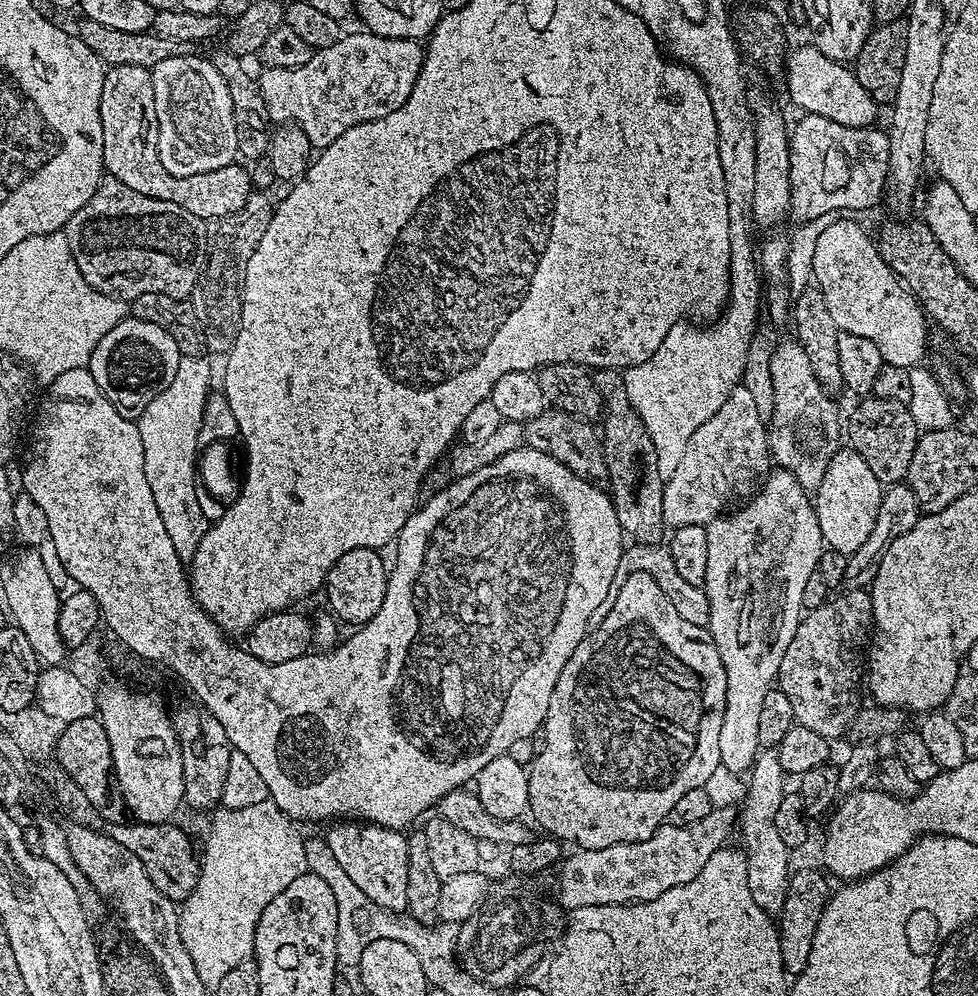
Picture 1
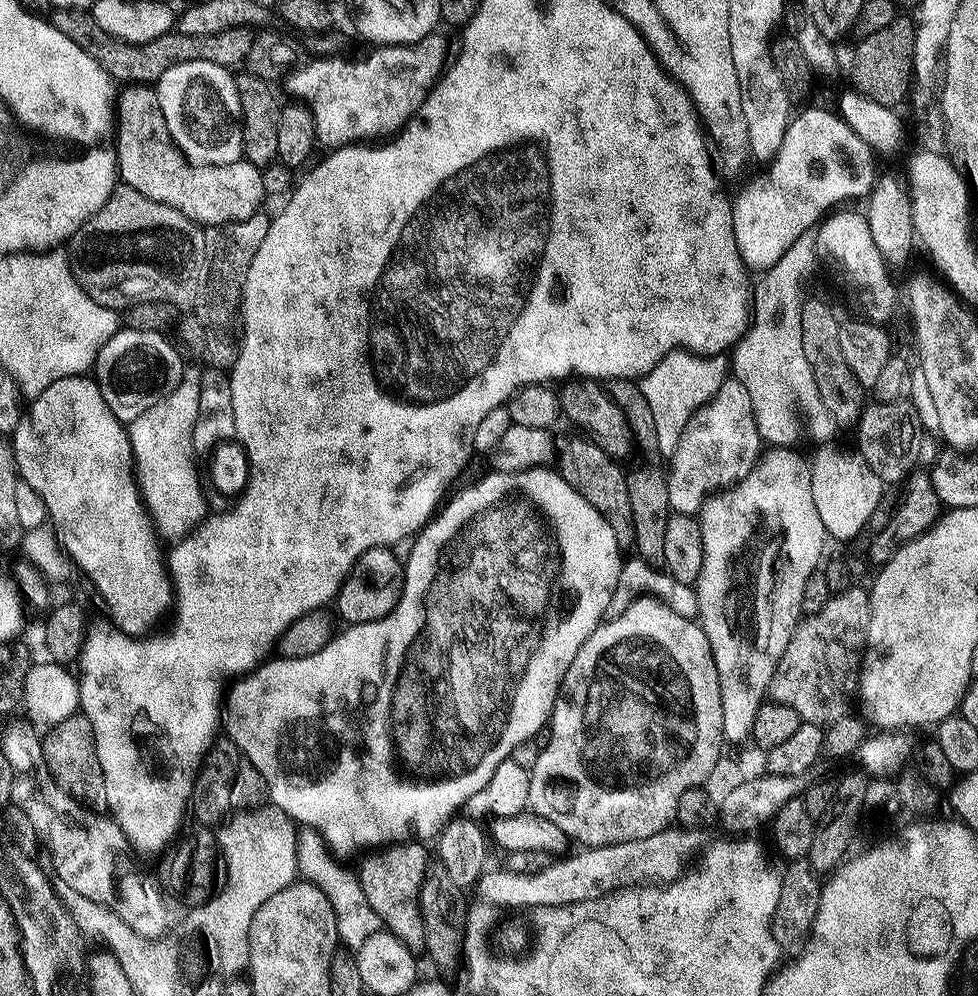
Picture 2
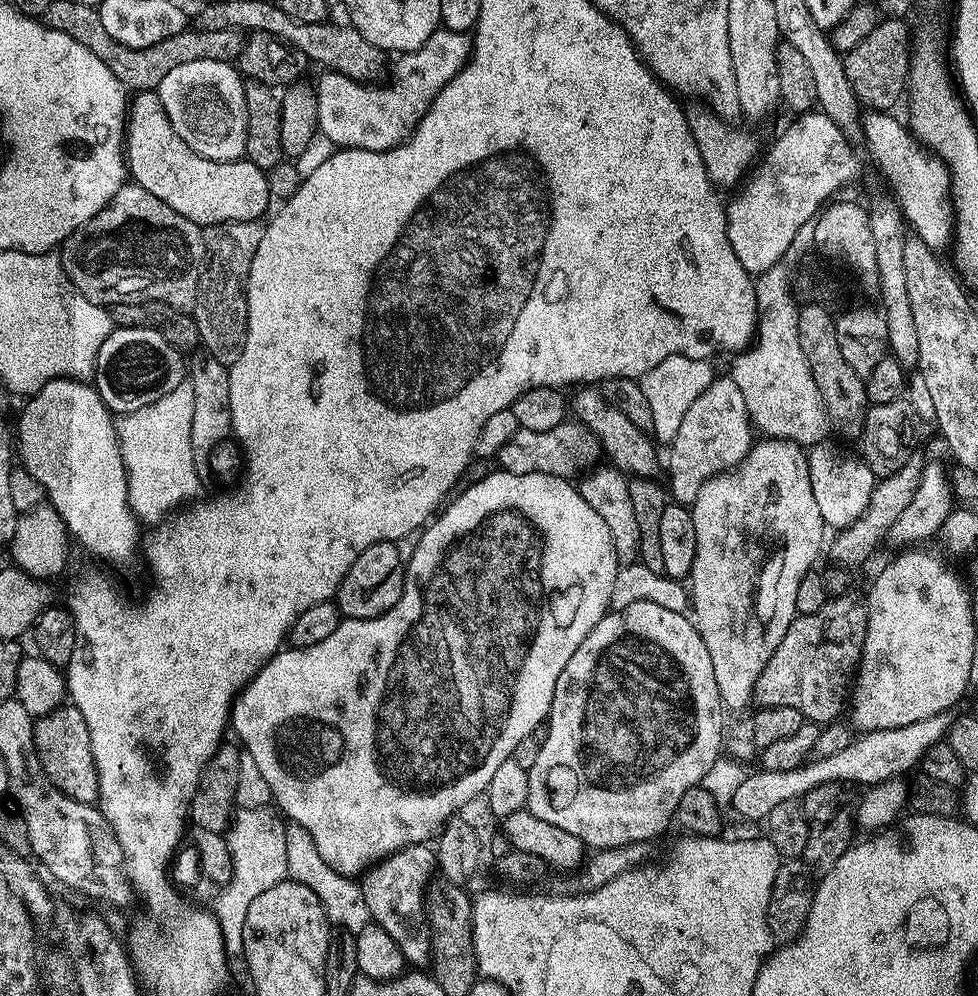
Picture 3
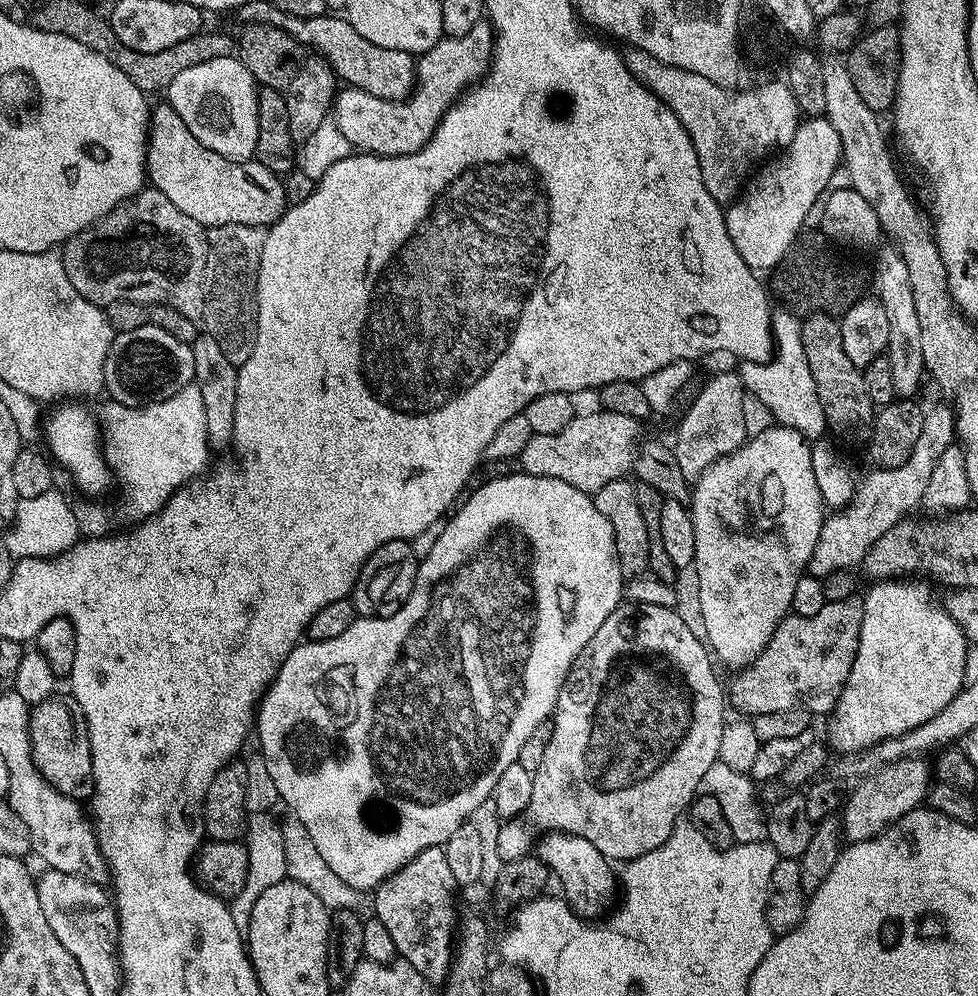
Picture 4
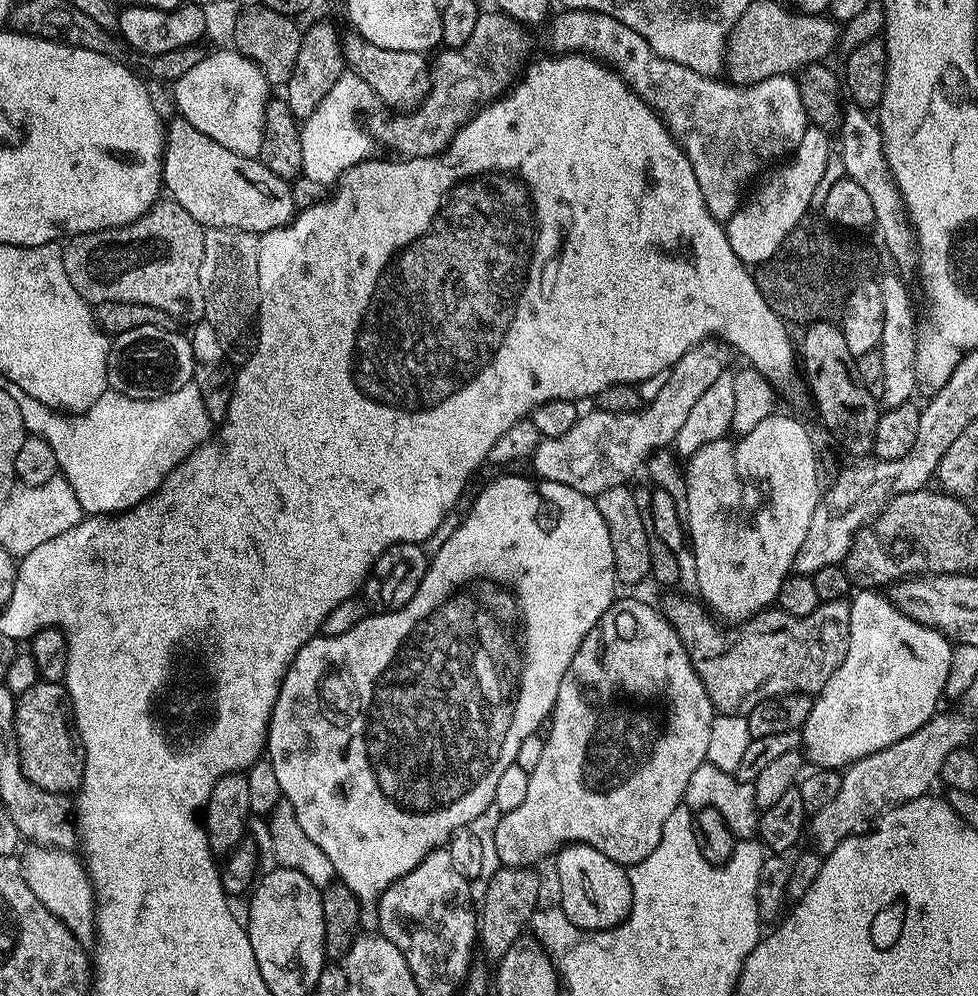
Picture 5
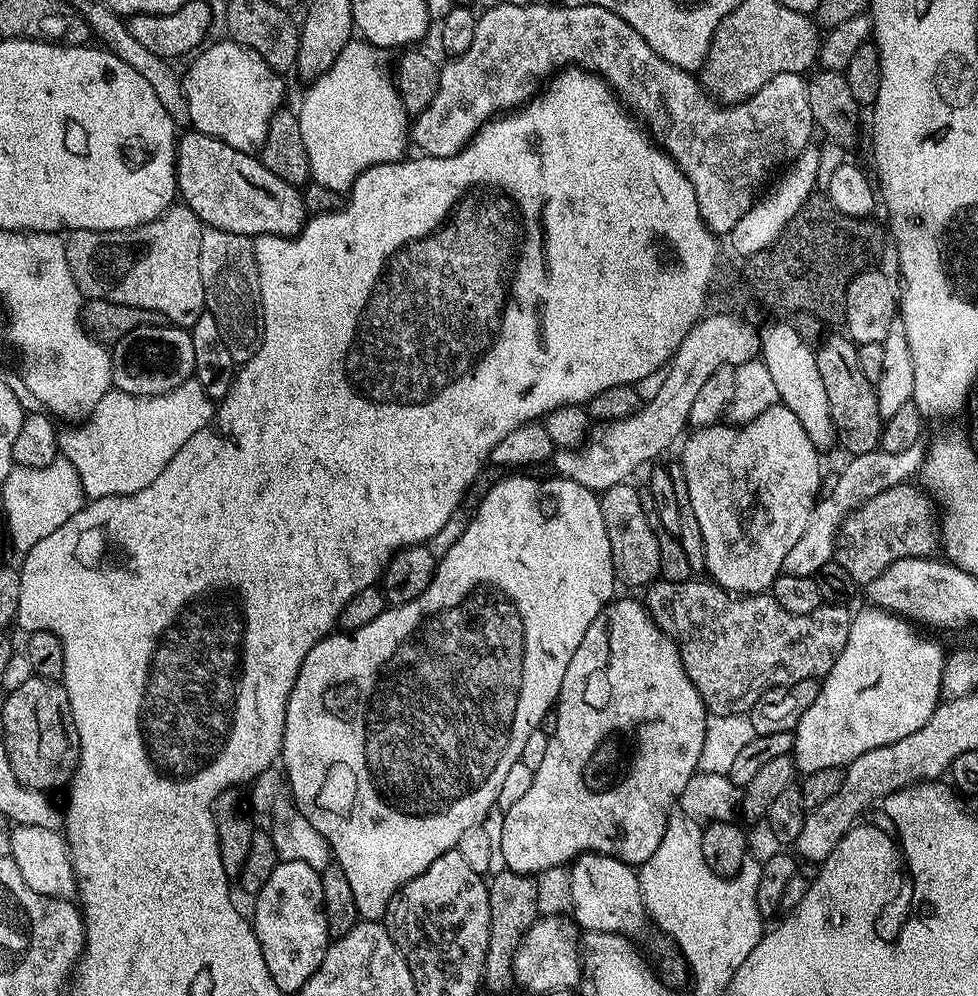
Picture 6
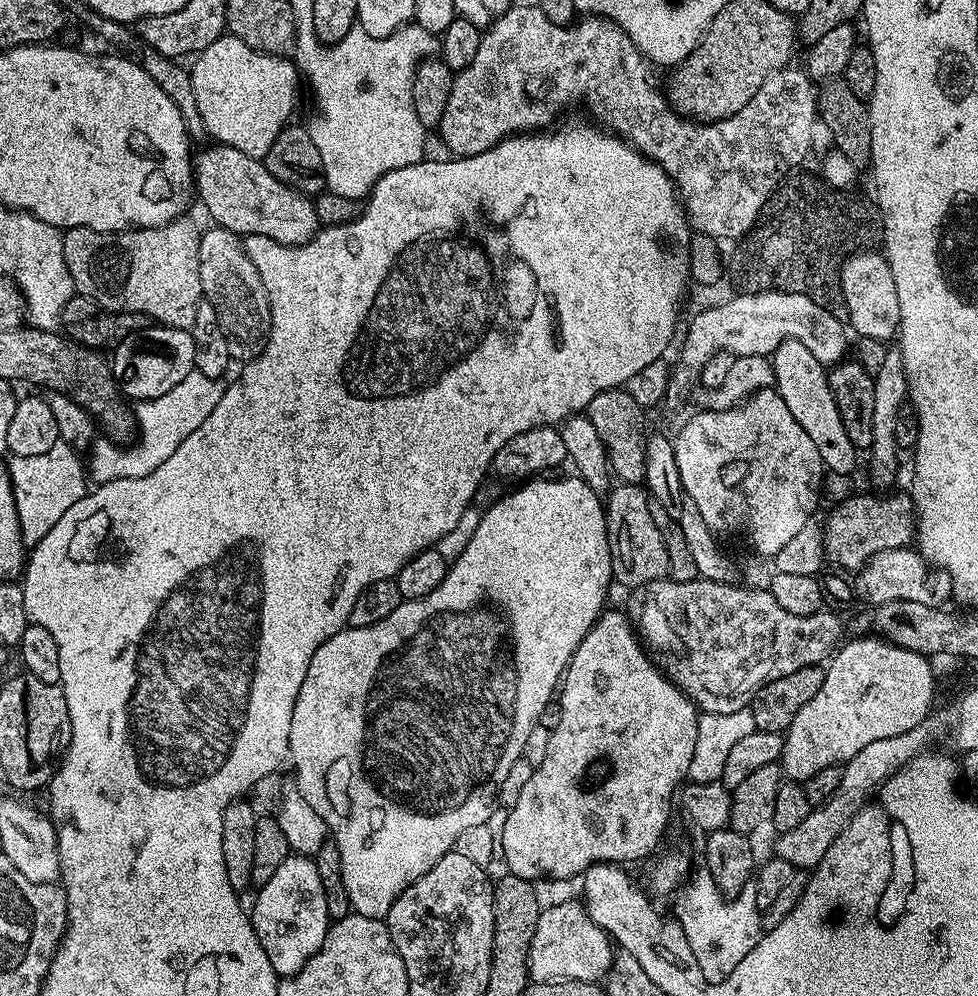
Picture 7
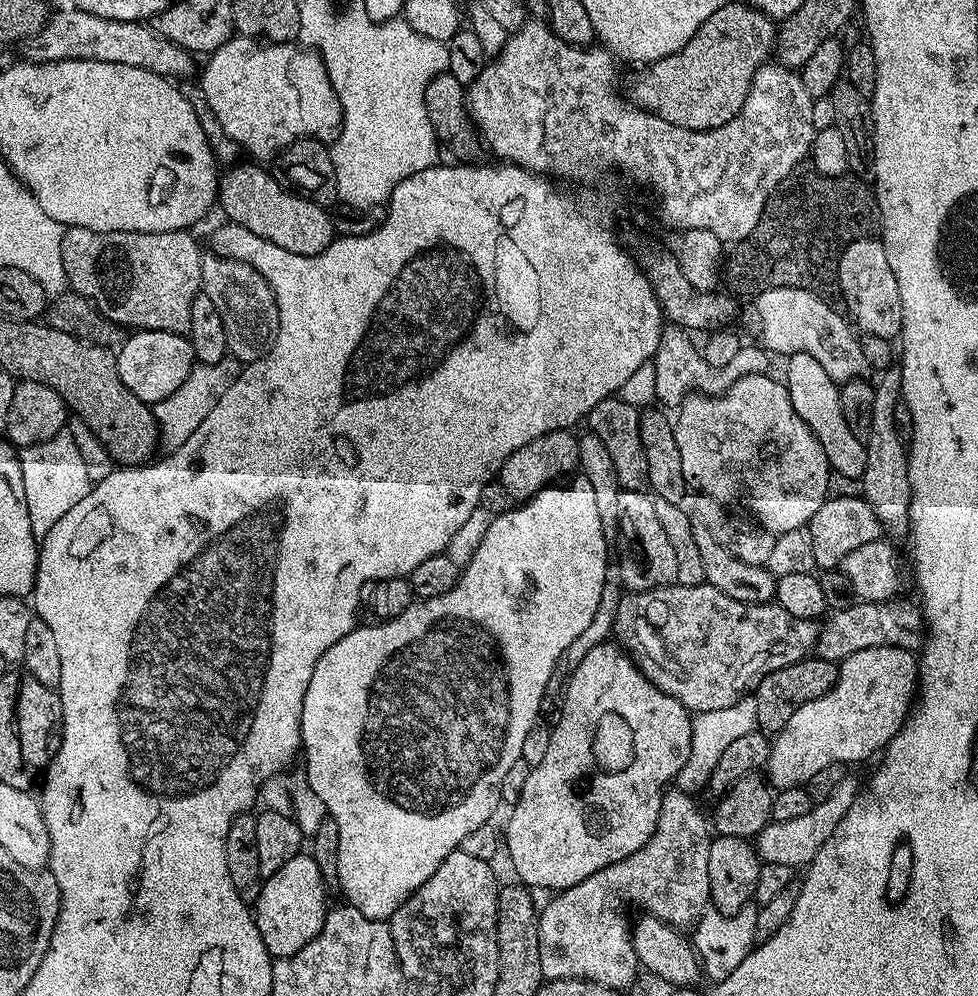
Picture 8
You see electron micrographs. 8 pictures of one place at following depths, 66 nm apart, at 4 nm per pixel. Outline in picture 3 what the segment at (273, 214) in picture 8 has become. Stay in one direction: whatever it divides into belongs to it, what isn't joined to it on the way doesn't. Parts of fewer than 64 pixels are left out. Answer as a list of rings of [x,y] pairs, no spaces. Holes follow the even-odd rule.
[[[159,91],[137,92],[131,97],[126,113],[126,172],[131,183],[150,190],[154,198],[166,202],[170,210],[178,210],[182,218],[201,226],[230,224],[233,220],[246,222],[260,220],[268,208],[268,180],[265,169],[254,166],[246,158],[238,160],[211,160],[202,158],[170,126],[170,118],[160,101]]]

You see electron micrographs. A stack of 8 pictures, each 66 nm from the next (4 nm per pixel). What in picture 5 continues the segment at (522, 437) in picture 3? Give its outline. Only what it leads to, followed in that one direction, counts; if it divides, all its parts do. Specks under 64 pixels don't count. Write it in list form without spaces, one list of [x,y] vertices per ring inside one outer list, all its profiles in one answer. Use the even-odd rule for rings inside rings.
[[[712,338],[704,340],[701,344],[695,344],[676,359],[670,371],[663,377],[664,385],[657,390],[656,397],[649,404],[647,401],[635,412],[602,411],[594,408],[591,409],[592,412],[581,413],[565,434],[543,437],[536,444],[530,458],[535,470],[533,473],[539,479],[562,482],[563,485],[570,486],[579,493],[591,496],[597,496],[602,490],[616,484],[627,485],[628,479],[635,474],[639,464],[641,467],[653,452],[657,449],[667,449],[675,441],[683,422],[694,407],[694,402],[697,402],[703,391],[729,367],[724,352],[726,353],[725,345]]]

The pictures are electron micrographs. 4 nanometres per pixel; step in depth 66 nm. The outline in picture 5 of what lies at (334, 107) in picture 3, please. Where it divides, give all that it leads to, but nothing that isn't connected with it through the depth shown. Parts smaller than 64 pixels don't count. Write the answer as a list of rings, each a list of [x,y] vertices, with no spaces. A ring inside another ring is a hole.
[[[481,11],[478,22],[474,22],[474,34],[470,34],[461,48],[441,51],[436,64],[434,60],[430,68],[428,93],[416,111],[407,114],[385,114],[380,111],[369,118],[368,124],[366,120],[366,131],[377,145],[385,144],[393,148],[396,151],[393,153],[400,158],[439,156],[449,143],[450,134],[465,123],[464,112],[471,113],[477,106],[497,99],[508,90],[514,78],[512,71],[524,48],[525,29],[503,12],[491,11]]]

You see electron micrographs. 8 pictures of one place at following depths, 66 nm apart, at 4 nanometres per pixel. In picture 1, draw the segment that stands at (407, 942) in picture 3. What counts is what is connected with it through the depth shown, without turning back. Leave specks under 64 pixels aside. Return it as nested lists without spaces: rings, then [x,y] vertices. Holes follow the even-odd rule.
[[[336,822],[326,834],[330,854],[350,874],[354,886],[378,906],[397,914],[407,909],[408,839],[403,831],[367,822]]]

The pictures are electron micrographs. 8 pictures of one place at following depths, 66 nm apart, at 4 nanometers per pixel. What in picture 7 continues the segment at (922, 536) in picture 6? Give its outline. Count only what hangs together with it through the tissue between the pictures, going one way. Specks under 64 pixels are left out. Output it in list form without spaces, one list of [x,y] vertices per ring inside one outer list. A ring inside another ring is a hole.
[[[853,494],[848,499],[843,500],[841,504],[835,505],[831,510],[833,512],[829,514],[828,521],[825,519],[822,524],[824,529],[824,554],[827,563],[837,569],[848,570],[844,568],[852,568],[851,570],[859,570],[864,567],[867,560],[882,550],[906,548],[913,543],[914,509],[911,495],[884,496],[879,500],[876,496]]]

